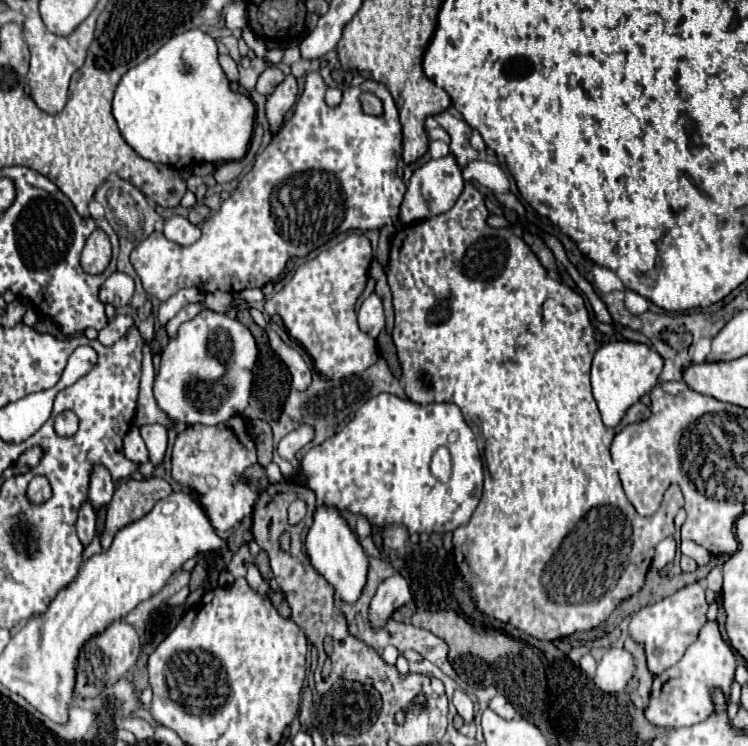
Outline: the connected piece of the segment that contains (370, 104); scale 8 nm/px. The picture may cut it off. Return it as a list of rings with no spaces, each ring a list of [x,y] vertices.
[[[364,92],[360,101],[362,103],[362,108],[365,113],[370,115],[381,115],[383,111],[382,102],[378,97],[370,92]]]

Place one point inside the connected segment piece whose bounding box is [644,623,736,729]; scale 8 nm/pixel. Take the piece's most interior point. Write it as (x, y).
(681, 695)

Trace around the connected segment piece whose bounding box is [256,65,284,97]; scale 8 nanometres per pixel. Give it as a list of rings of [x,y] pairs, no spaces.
[[[272,65],[272,67],[264,69],[264,73],[260,75],[258,85],[256,85],[256,91],[258,91],[260,95],[268,97],[268,95],[272,93],[272,89],[276,89],[276,85],[278,85],[280,81],[284,81],[284,73],[282,73],[278,67]]]

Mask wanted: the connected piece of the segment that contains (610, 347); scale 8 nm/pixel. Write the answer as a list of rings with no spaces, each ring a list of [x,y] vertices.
[[[610,341],[596,351],[592,363],[592,391],[606,427],[616,427],[624,413],[656,387],[662,363],[662,357],[642,343]]]

